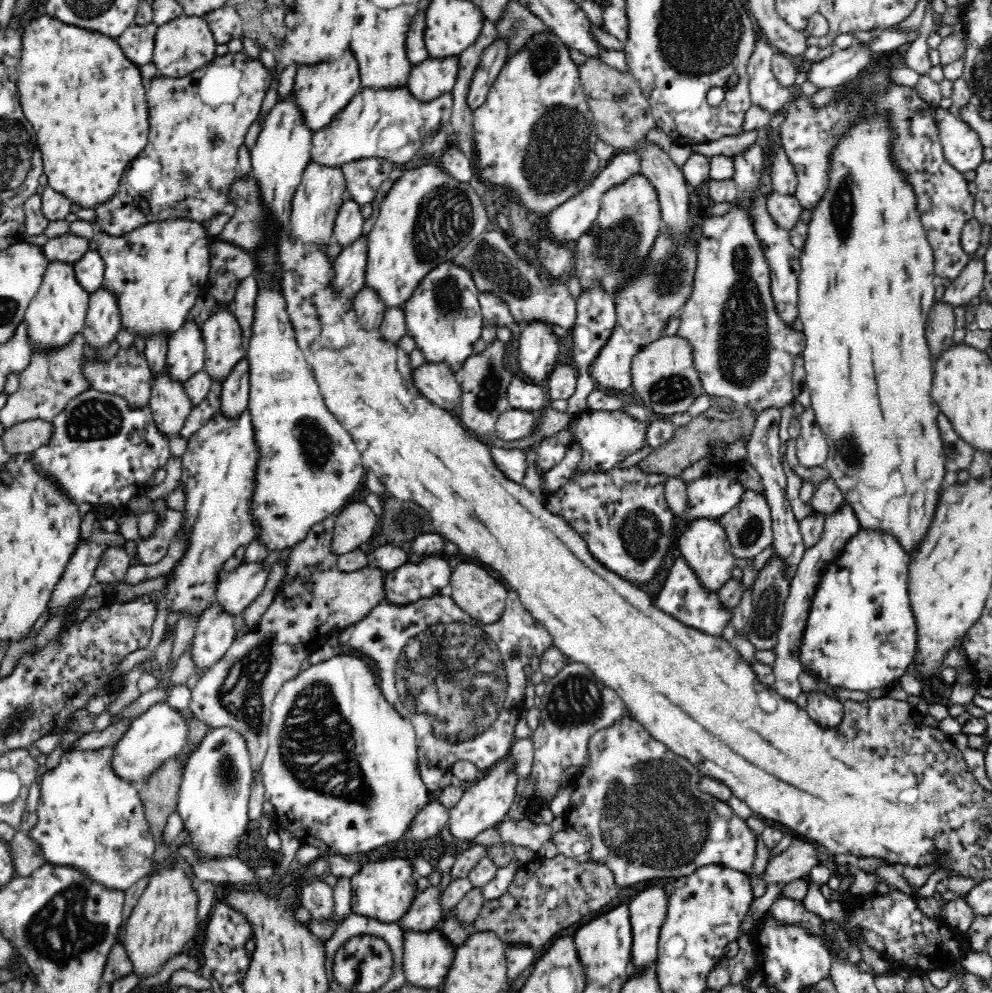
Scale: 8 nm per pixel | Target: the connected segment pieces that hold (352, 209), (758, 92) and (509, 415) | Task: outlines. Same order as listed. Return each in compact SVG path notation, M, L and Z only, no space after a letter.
M346 194L345 199L338 209L332 232L340 246L343 247L356 240L356 237L362 232L365 220L362 210L360 210L362 205L356 199L352 199L349 194Z
M756 34L756 46L748 59L750 104L758 104L770 112L783 110L792 100L792 87L781 84L772 71L773 57L778 51L762 34Z
M510 407L498 417L495 436L507 442L520 440L533 434L534 426L536 426L536 416L532 411Z

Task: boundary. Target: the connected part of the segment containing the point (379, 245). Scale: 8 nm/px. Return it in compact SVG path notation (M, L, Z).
M428 162L410 168L392 182L384 200L378 208L376 222L368 235L368 264L366 264L366 286L378 289L386 301L386 308L400 305L418 288L420 282L437 264L453 260L453 255L474 238L486 232L489 218L482 200L469 181L460 181L442 166Z

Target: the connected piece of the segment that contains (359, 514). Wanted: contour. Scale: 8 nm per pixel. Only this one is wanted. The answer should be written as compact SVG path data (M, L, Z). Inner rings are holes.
M352 503L336 514L336 524L332 535L332 555L340 557L356 551L375 536L378 519L366 503Z

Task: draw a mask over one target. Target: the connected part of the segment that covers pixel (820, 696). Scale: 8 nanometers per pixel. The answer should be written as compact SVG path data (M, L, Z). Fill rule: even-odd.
M817 691L807 692L806 696L805 710L822 728L836 730L842 724L844 707L841 700Z

